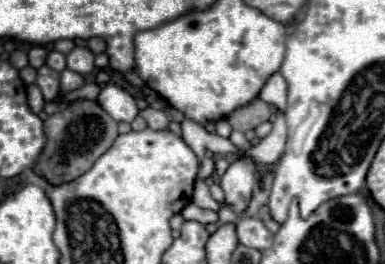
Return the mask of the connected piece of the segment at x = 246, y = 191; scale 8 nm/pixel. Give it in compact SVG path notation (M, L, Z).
M239 157L235 159L227 171L223 173L219 185L225 193L225 201L233 205L233 211L241 217L251 195L253 187L259 183L259 169L253 157Z

